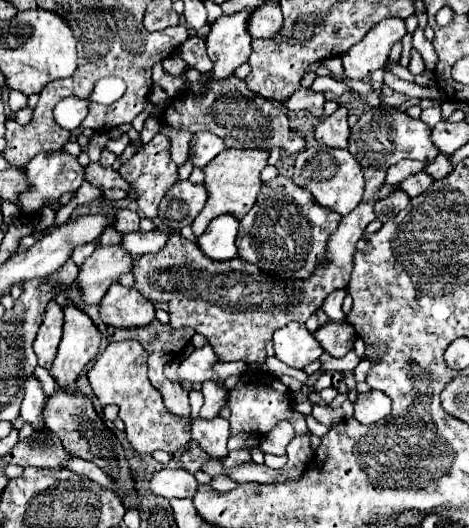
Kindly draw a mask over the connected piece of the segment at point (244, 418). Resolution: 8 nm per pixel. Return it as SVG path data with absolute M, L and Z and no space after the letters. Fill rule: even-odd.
M246 372L240 376L240 382L234 390L230 390L228 398L228 408L230 408L230 432L240 434L240 432L258 432L258 434L268 434L278 422L290 420L298 422L298 436L304 436L308 432L306 420L300 412L296 412L290 404L290 390L280 382L280 378L268 374L268 372Z

